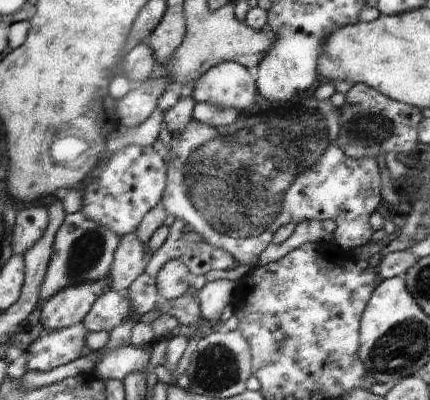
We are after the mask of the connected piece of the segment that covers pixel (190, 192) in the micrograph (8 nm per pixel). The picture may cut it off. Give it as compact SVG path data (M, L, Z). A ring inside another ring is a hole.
M293 95L289 101L257 115L239 113L239 117L225 127L191 121L167 149L167 181L161 207L167 215L175 217L175 221L185 221L213 249L227 251L237 267L255 267L271 235L287 223L299 225L301 221L331 219L335 223L331 245L341 251L363 247L371 237L367 219L375 207L379 207L381 173L377 161L369 155L363 159L345 155L339 145L341 131L341 107L333 107L329 99L317 101L315 95Z

